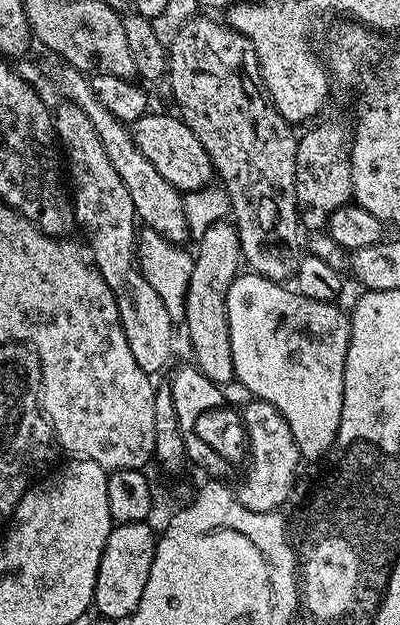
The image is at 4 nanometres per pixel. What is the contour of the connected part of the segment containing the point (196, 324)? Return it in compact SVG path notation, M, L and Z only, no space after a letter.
M223 219L212 224L196 243L197 252L193 256L191 282L187 288L183 327L193 347L192 363L195 367L207 374L211 382L228 386L235 380L235 362L231 356L231 334L225 299L231 282L239 275L243 264L239 234L228 219Z

